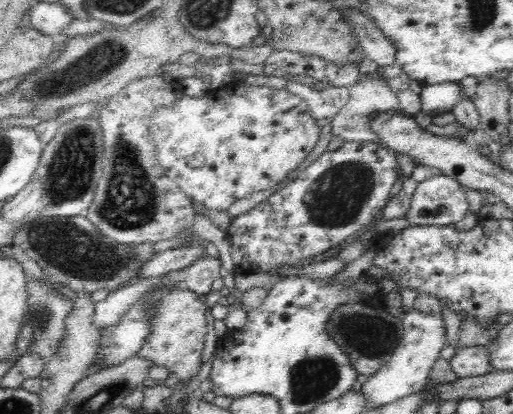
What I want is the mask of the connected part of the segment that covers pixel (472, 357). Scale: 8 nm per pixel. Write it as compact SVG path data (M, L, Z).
M489 345L459 347L455 352L456 354L449 359L449 364L458 378L485 375L493 369L489 358Z

